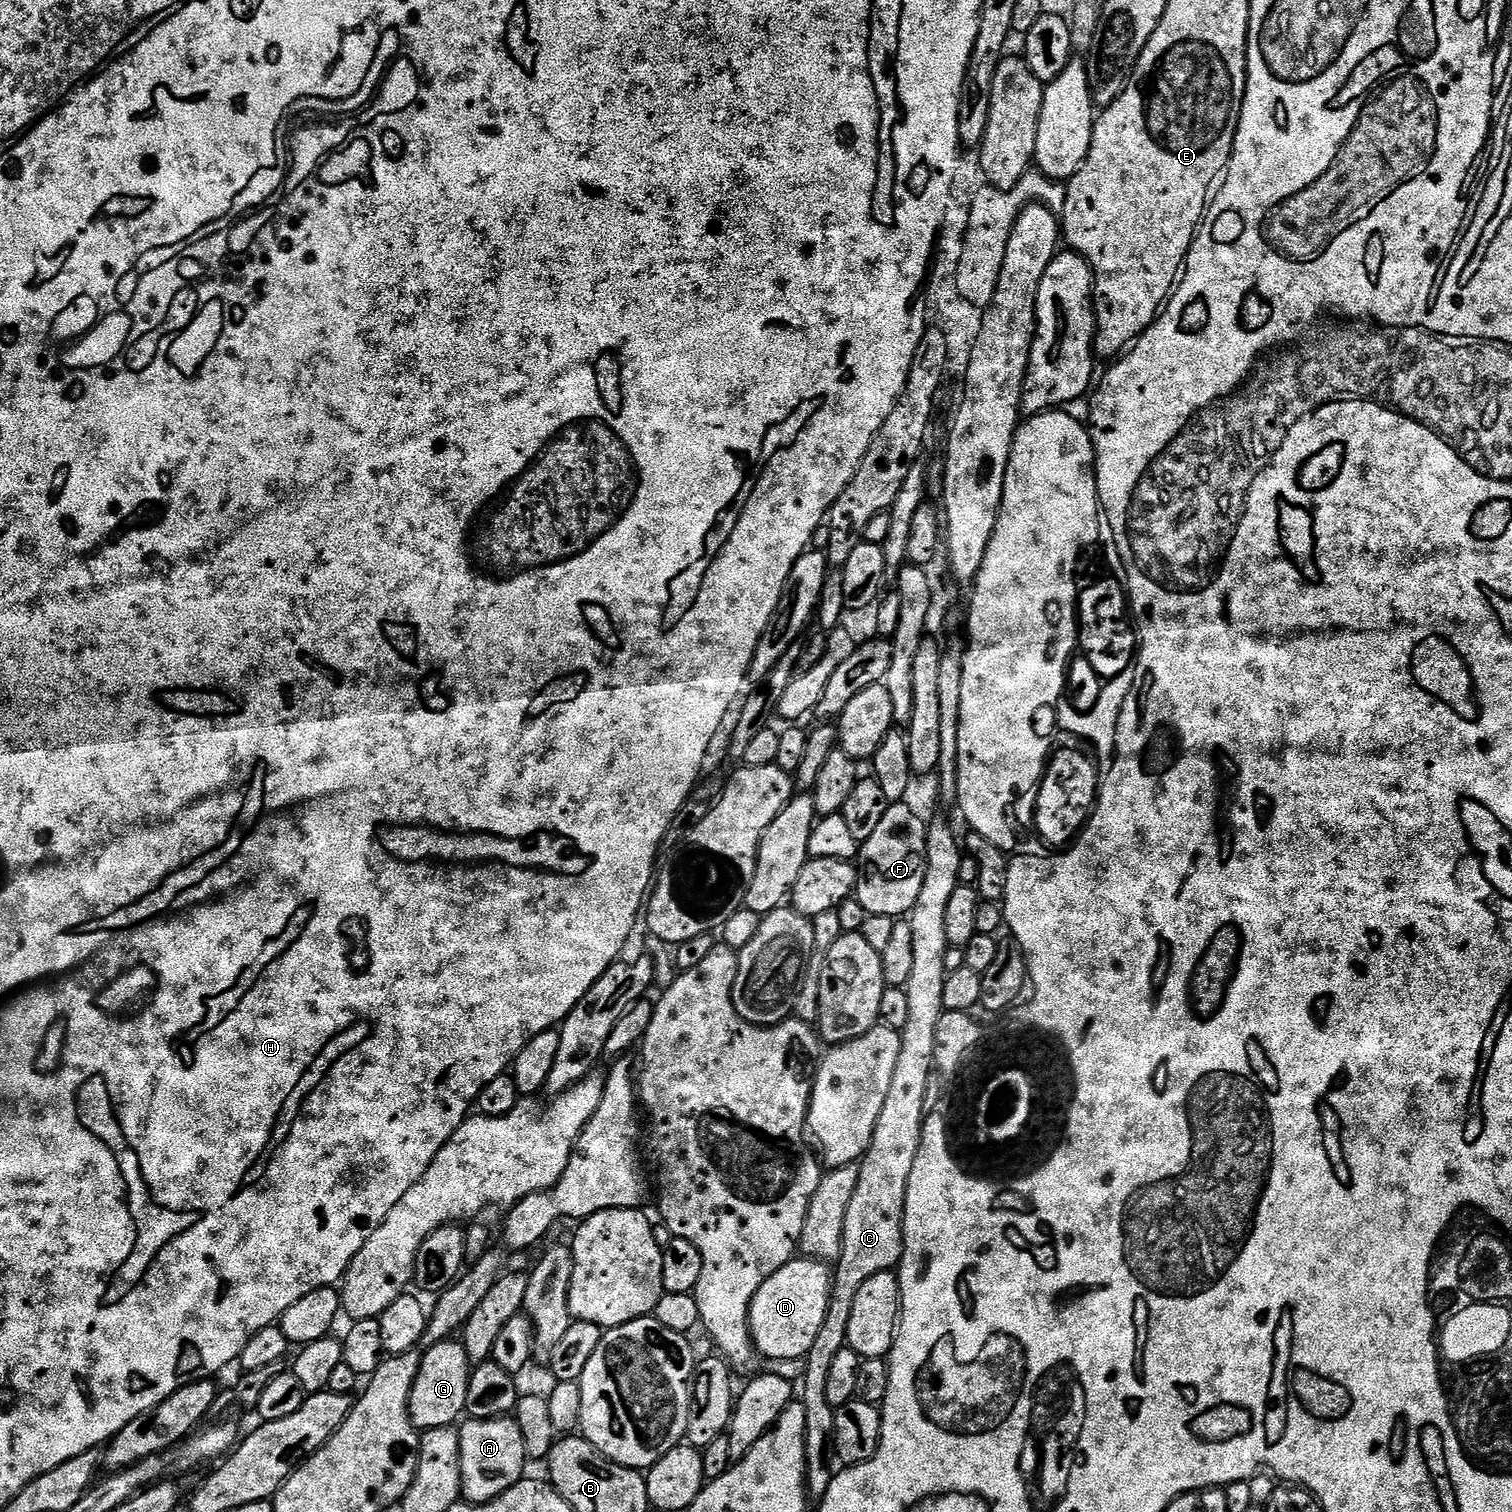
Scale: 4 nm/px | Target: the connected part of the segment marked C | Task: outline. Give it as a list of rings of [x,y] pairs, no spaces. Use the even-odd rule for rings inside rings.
[[[944,820],[931,821],[928,824],[928,837],[926,838],[926,870],[924,871],[924,881],[922,882],[922,891],[918,894],[918,902],[914,902],[910,913],[910,923],[912,926],[912,933],[914,934],[914,970],[910,970],[910,978],[904,988],[904,993],[908,1000],[908,1020],[903,1032],[900,1033],[900,1049],[898,1050],[898,1066],[894,1066],[894,1078],[890,1082],[890,1094],[886,1094],[886,1106],[882,1106],[882,1114],[878,1114],[878,1122],[874,1126],[874,1134],[872,1141],[868,1147],[867,1152],[864,1153],[863,1160],[859,1161],[860,1173],[858,1174],[858,1186],[854,1190],[854,1198],[850,1198],[850,1206],[846,1206],[846,1226],[842,1234],[842,1254],[839,1260],[834,1264],[834,1279],[832,1282],[832,1297],[828,1303],[828,1313],[826,1314],[826,1322],[822,1322],[822,1330],[818,1330],[818,1338],[814,1338],[814,1346],[810,1346],[806,1359],[803,1361],[804,1367],[804,1397],[802,1403],[806,1410],[806,1430],[804,1431],[804,1441],[806,1442],[806,1466],[808,1467],[808,1474],[806,1477],[806,1491],[813,1501],[819,1502],[823,1500],[826,1490],[830,1486],[832,1477],[834,1475],[833,1469],[828,1469],[831,1464],[834,1464],[834,1445],[836,1442],[836,1435],[834,1434],[834,1418],[836,1417],[836,1409],[826,1398],[826,1382],[830,1378],[830,1366],[834,1363],[834,1357],[838,1355],[838,1350],[845,1348],[848,1342],[848,1331],[850,1330],[850,1313],[854,1306],[854,1298],[858,1295],[858,1290],[862,1290],[864,1285],[870,1278],[874,1278],[874,1274],[882,1274],[883,1272],[890,1272],[899,1269],[900,1259],[904,1253],[904,1207],[906,1206],[906,1190],[910,1182],[910,1170],[914,1170],[914,1158],[918,1158],[918,1146],[922,1134],[926,1130],[925,1115],[926,1106],[928,1102],[928,1092],[930,1085],[933,1083],[932,1074],[934,1076],[934,1062],[935,1062],[935,1034],[937,1033],[938,1020],[944,1014],[944,1003],[942,1002],[942,986],[944,985],[945,973],[943,966],[945,965],[945,957],[948,948],[950,947],[948,939],[946,938],[946,906],[950,903],[950,898],[954,894],[956,888],[961,887],[960,883],[960,861],[962,859],[962,844],[956,841],[956,836],[952,833],[952,828]]]

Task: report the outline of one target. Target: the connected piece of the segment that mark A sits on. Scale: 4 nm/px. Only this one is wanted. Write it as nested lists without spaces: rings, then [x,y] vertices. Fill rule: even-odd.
[[[468,1418],[459,1425],[458,1431],[462,1462],[460,1491],[467,1503],[489,1504],[494,1498],[513,1488],[525,1475],[524,1464],[526,1465],[528,1455],[526,1446],[522,1442],[522,1430],[518,1430],[515,1419],[473,1420]]]

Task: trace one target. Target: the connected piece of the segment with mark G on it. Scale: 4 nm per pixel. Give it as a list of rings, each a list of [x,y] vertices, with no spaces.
[[[449,1338],[427,1349],[420,1357],[418,1378],[414,1378],[408,1403],[413,1426],[417,1430],[427,1430],[455,1425],[466,1412],[469,1375],[468,1351],[459,1339]]]

